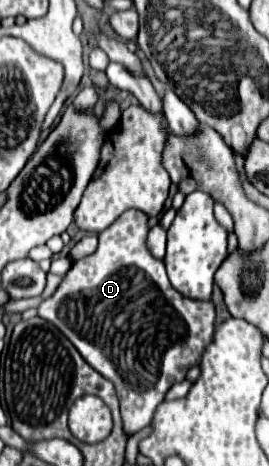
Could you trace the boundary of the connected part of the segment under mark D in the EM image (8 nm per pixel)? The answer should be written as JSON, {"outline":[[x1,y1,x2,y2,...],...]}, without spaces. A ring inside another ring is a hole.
{"outline":[[130,209,130,211,126,211,124,215,120,215,120,219,116,219,106,231,100,233,100,243,98,243,96,253,92,253,92,255,86,257,86,259,76,261,76,263,70,267,70,271,66,273,62,285,56,289,56,293,54,293,52,297,44,299,44,301,38,305,38,317,42,317,42,319,50,321,52,325,56,325,56,327,72,341,72,345,80,351,80,355,84,357,84,361,86,361,90,367,94,367,100,375,104,375,108,381,114,383,116,393,118,393,118,399,120,399,122,423,124,423,128,435,134,435,134,433,142,431,142,429,146,427,146,423,152,421,152,415,154,415,156,407,164,401,166,391,168,391,174,383,182,381,182,379,186,377,186,371,188,371,190,367,194,367,196,363,200,363,200,357,202,357,204,347,212,341,214,317,216,317,216,315,214,315,214,305,212,305,212,301,196,301,196,299,182,297,182,295,170,285,170,281,168,281,168,277,166,277,164,261,162,261,162,259,156,259,154,255,150,255,150,251,148,251,148,247,146,247,146,235,148,235,148,231,150,231,150,227,148,227,148,217,146,217,142,211]]}

